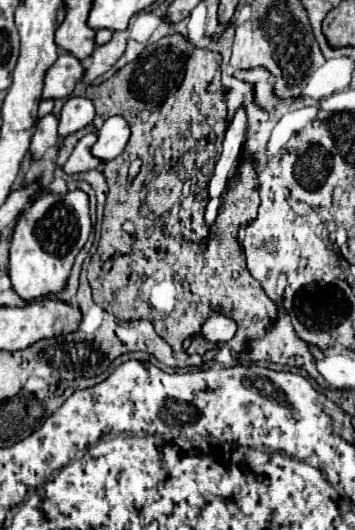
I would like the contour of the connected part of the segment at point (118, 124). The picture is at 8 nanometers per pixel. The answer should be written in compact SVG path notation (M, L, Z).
M114 115L106 119L102 129L98 131L98 141L92 147L92 155L98 157L102 163L116 159L124 151L128 137L130 137L130 127L126 125L126 119Z

